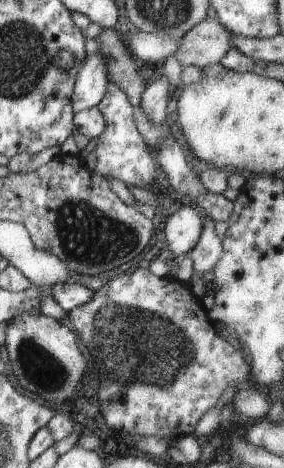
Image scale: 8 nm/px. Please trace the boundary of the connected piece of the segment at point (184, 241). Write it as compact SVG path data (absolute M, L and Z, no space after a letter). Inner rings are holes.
M193 205L171 212L164 228L171 258L181 259L198 244L203 227L202 214Z

